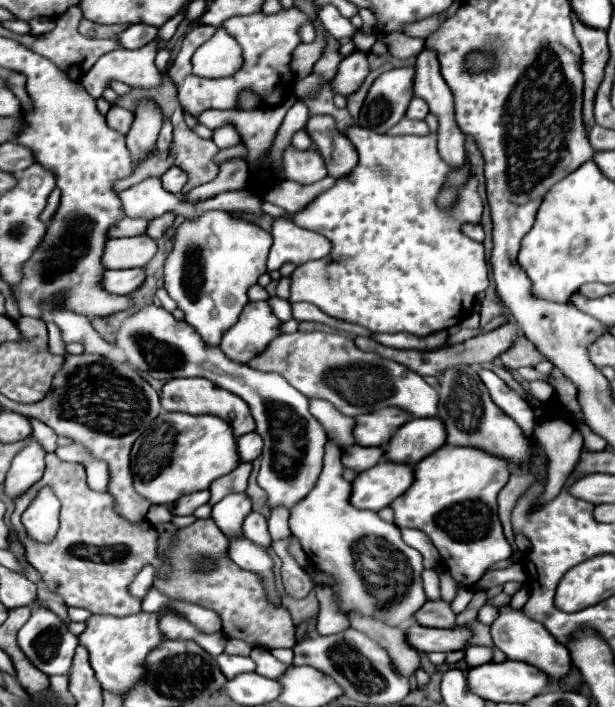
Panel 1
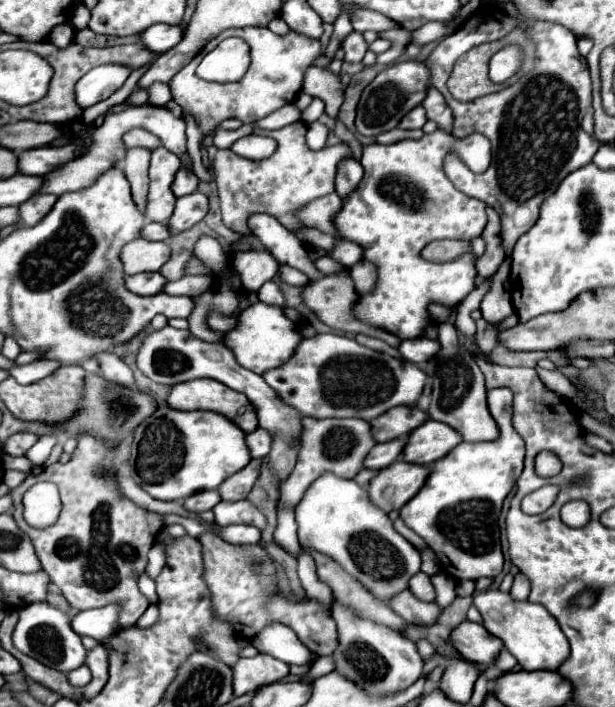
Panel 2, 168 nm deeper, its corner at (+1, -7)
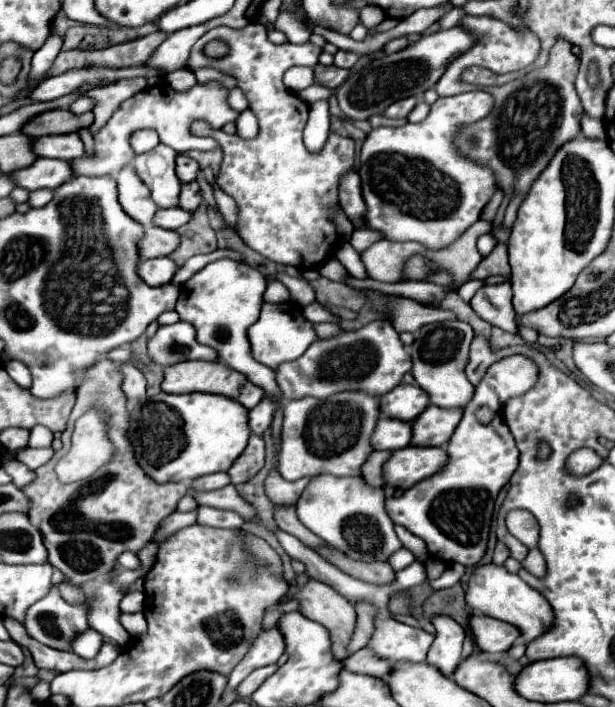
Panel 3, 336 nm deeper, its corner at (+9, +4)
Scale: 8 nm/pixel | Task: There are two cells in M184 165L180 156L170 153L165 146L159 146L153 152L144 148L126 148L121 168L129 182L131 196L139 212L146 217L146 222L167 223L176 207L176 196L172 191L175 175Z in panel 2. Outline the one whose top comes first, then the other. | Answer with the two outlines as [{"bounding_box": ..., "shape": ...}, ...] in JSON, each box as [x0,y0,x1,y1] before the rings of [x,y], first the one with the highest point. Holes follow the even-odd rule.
[{"bounding_box":[144,146,184,223],"shape":[[[165,146],[152,152],[148,177],[150,180],[148,203],[144,216],[146,222],[167,223],[176,207],[176,196],[172,191],[175,175],[184,165],[180,156],[170,153]]]},{"bounding_box":[121,148,152,214],"shape":[[[126,148],[124,161],[121,168],[129,182],[131,196],[139,212],[145,214],[150,180],[148,177],[148,167],[152,152],[144,148]]]}]

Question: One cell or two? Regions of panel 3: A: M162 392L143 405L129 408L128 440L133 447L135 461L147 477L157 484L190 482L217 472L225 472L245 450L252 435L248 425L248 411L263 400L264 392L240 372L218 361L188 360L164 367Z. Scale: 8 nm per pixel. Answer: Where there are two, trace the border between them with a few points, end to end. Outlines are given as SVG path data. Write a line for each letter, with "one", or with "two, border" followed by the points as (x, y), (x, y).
A: two, border (162, 392), (191, 393), (198, 391), (216, 393), (237, 401), (247, 411)

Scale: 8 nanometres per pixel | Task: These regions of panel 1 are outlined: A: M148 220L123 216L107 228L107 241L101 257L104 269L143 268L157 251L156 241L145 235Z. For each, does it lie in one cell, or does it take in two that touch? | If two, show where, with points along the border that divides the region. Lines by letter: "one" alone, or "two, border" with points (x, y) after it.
A: two, border (144, 234), (125, 236), (107, 239)

